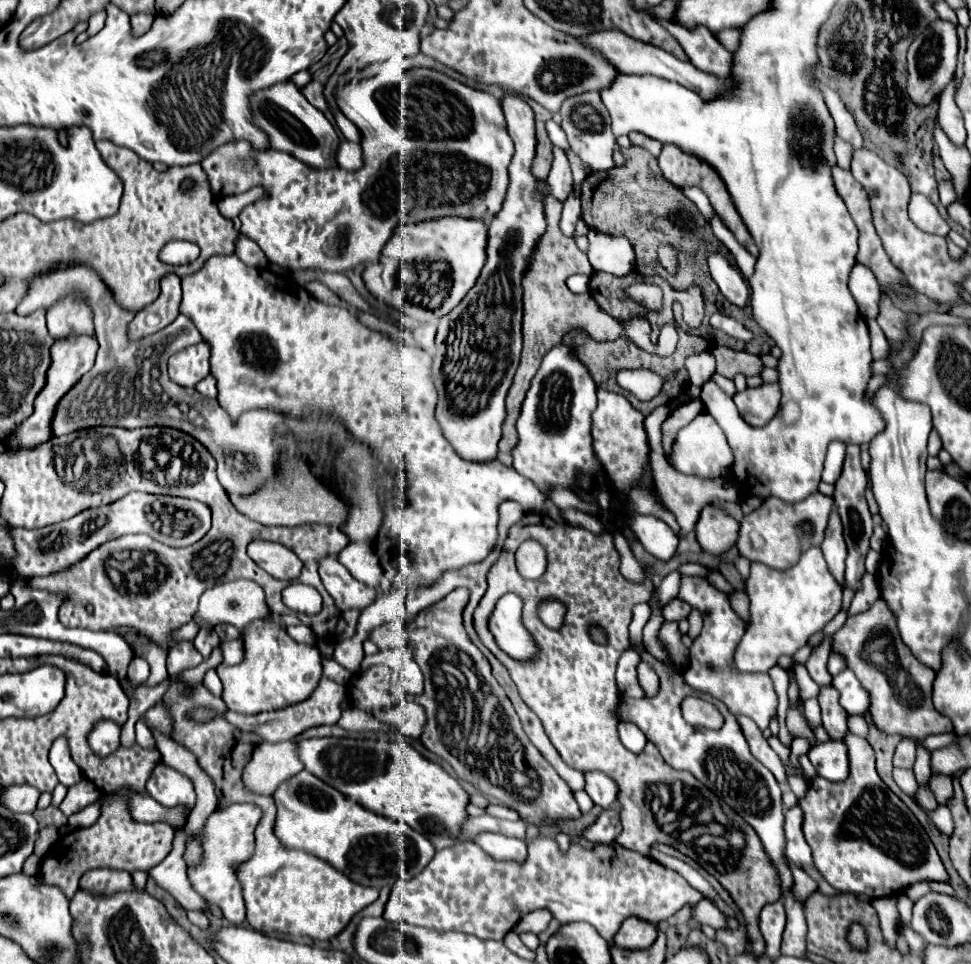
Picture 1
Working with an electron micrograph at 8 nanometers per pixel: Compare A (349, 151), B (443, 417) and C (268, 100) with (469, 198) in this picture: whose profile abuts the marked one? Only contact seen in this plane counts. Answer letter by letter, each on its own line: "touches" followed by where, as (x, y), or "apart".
A: touches (362, 162)
B: touches (509, 163)
C: touches (301, 160)

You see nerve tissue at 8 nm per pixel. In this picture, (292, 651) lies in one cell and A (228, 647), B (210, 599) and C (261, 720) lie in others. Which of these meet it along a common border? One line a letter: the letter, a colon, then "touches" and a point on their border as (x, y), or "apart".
A: touches (241, 661)
B: touches (252, 620)
C: touches (278, 708)

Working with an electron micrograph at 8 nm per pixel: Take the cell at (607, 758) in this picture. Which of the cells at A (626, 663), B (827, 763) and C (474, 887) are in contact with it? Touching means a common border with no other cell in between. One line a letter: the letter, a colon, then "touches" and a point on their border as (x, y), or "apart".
A: touches (616, 670)
B: apart
C: touches (631, 849)

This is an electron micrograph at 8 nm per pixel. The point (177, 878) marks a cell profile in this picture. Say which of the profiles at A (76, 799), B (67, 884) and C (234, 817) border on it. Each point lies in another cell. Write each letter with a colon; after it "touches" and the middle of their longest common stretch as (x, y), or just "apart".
A: apart
B: touches (167, 855)
C: touches (194, 888)

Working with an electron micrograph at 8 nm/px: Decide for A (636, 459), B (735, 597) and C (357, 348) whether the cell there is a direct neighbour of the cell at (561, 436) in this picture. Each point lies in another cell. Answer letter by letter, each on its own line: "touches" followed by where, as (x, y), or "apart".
A: touches (590, 432)
B: apart
C: touches (528, 478)

